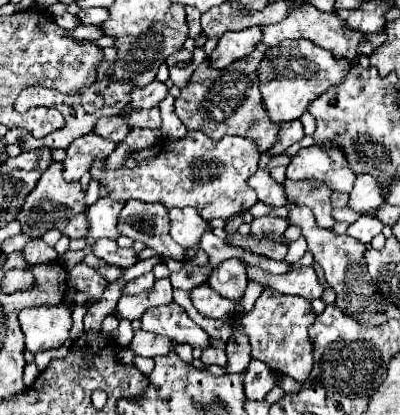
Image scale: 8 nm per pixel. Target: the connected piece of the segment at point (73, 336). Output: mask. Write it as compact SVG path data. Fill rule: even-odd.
M77 305L72 312L72 328L70 329L69 339L74 342L84 333L83 319L87 313L87 307Z

